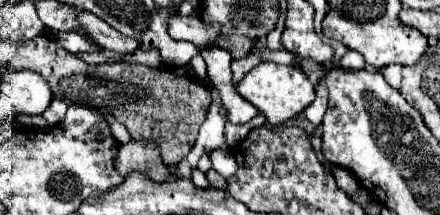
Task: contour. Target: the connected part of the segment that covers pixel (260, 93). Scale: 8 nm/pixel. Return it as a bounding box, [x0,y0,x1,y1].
[237,63,315,125]

